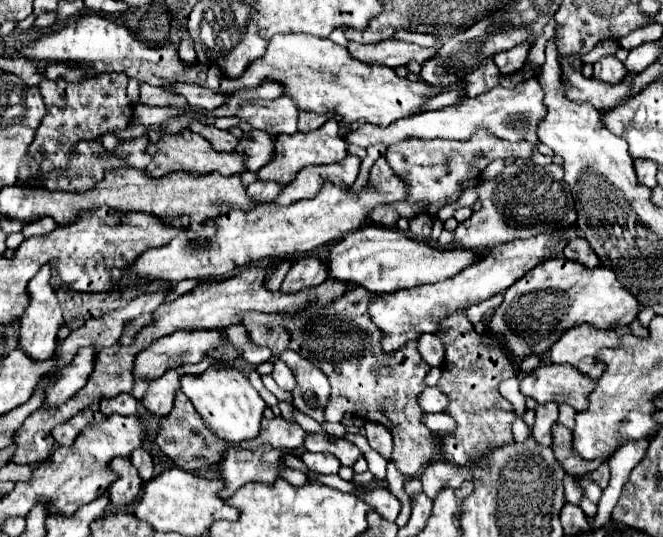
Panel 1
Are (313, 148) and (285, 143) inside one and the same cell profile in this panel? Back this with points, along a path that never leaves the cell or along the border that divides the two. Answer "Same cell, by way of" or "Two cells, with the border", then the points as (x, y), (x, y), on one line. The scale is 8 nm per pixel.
Same cell, by way of (299, 144)

